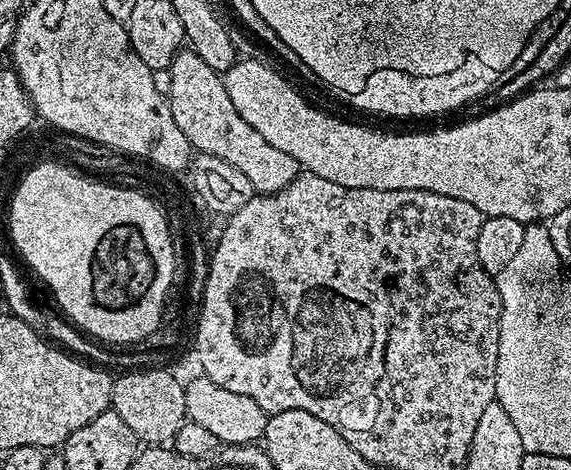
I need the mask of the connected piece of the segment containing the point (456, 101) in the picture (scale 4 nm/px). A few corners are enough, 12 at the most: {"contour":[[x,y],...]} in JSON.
{"contour":[[373,67],[342,98],[385,117],[429,117],[488,96],[504,67]]}

